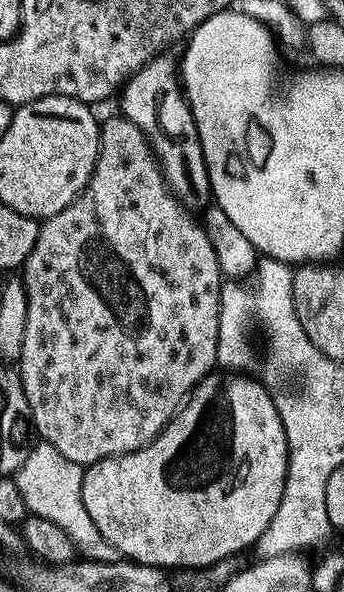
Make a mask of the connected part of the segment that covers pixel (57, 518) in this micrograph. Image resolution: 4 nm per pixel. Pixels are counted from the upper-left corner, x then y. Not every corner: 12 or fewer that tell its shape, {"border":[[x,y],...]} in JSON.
{"border":[[39,442],[16,473],[27,508],[81,558],[123,558],[82,500],[84,468]]}

